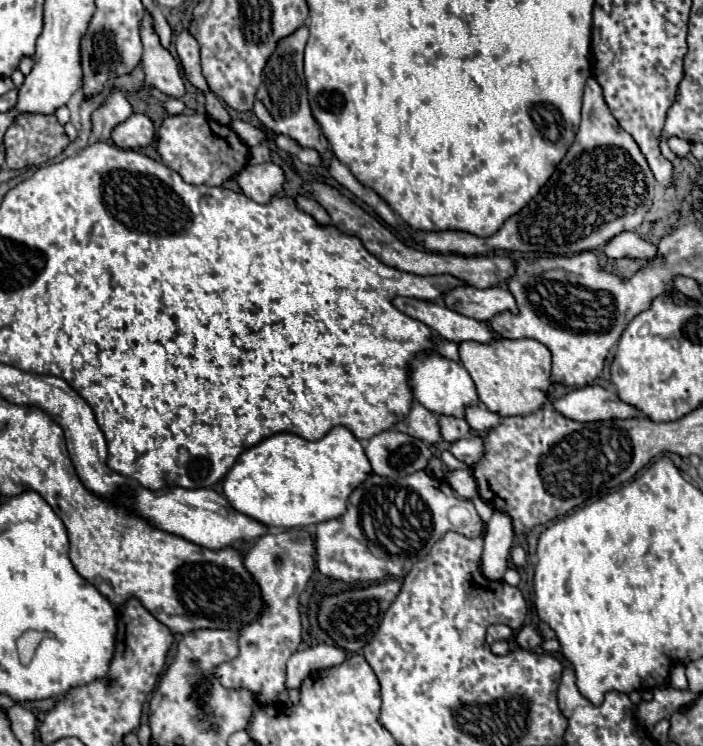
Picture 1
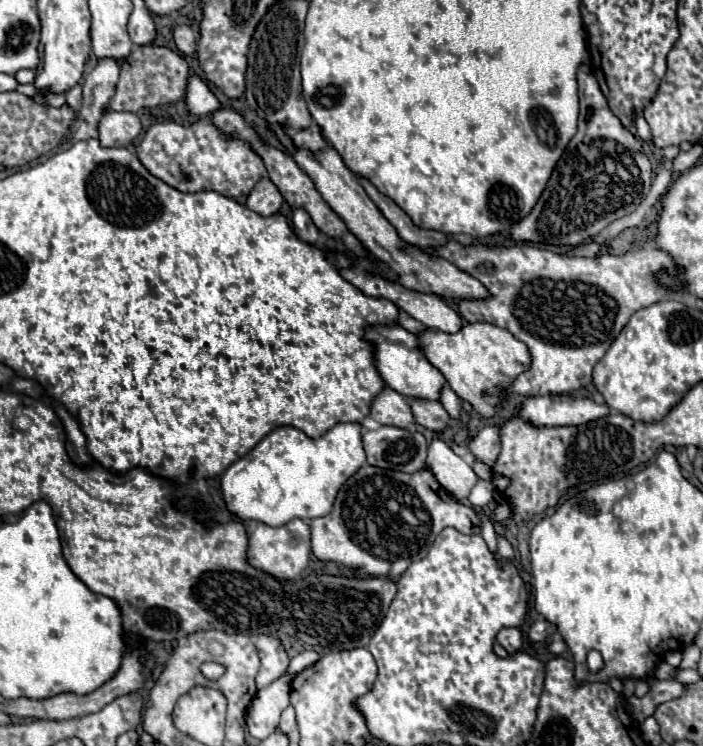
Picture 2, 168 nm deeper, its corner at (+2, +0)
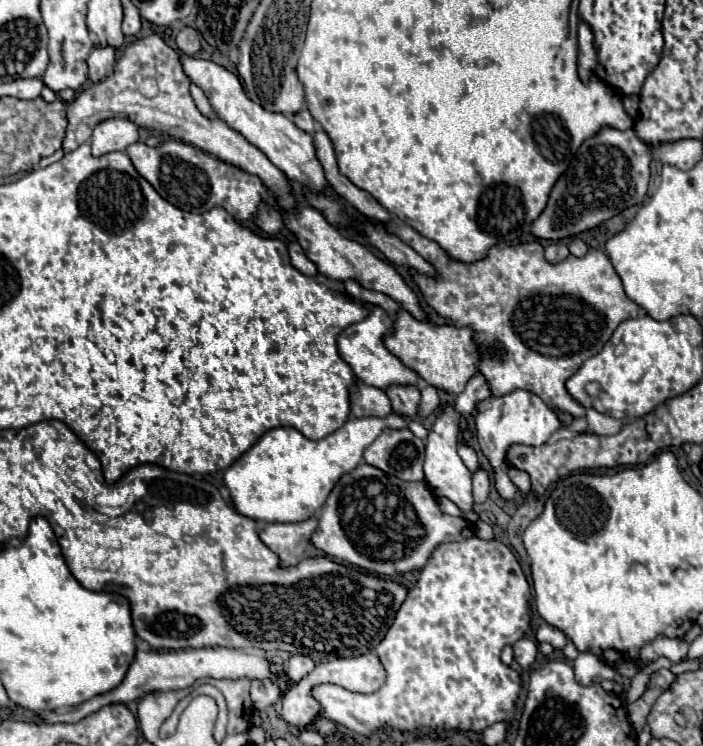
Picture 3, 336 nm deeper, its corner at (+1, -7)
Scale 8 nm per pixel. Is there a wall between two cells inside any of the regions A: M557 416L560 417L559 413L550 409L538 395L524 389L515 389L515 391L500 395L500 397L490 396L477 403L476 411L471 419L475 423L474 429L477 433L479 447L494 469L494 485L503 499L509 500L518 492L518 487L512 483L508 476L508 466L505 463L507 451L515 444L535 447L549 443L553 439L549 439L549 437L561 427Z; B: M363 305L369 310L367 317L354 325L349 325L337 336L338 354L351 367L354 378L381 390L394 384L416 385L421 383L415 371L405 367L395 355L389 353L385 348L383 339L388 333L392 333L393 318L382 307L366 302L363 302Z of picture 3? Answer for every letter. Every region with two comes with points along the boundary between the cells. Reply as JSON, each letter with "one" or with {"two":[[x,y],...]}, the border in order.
{"A":"one","B":"one"}

